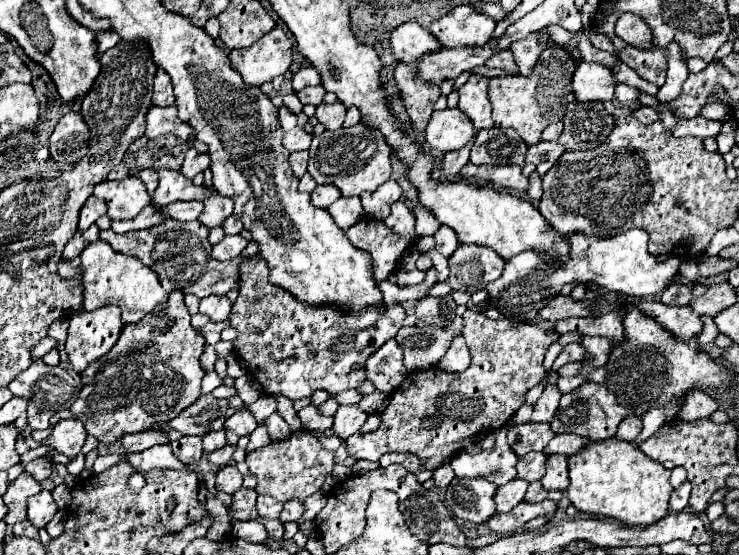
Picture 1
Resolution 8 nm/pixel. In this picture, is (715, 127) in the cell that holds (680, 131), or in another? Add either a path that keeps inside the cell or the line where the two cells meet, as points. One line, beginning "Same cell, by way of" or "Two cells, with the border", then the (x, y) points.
Same cell, by way of (706, 132)

